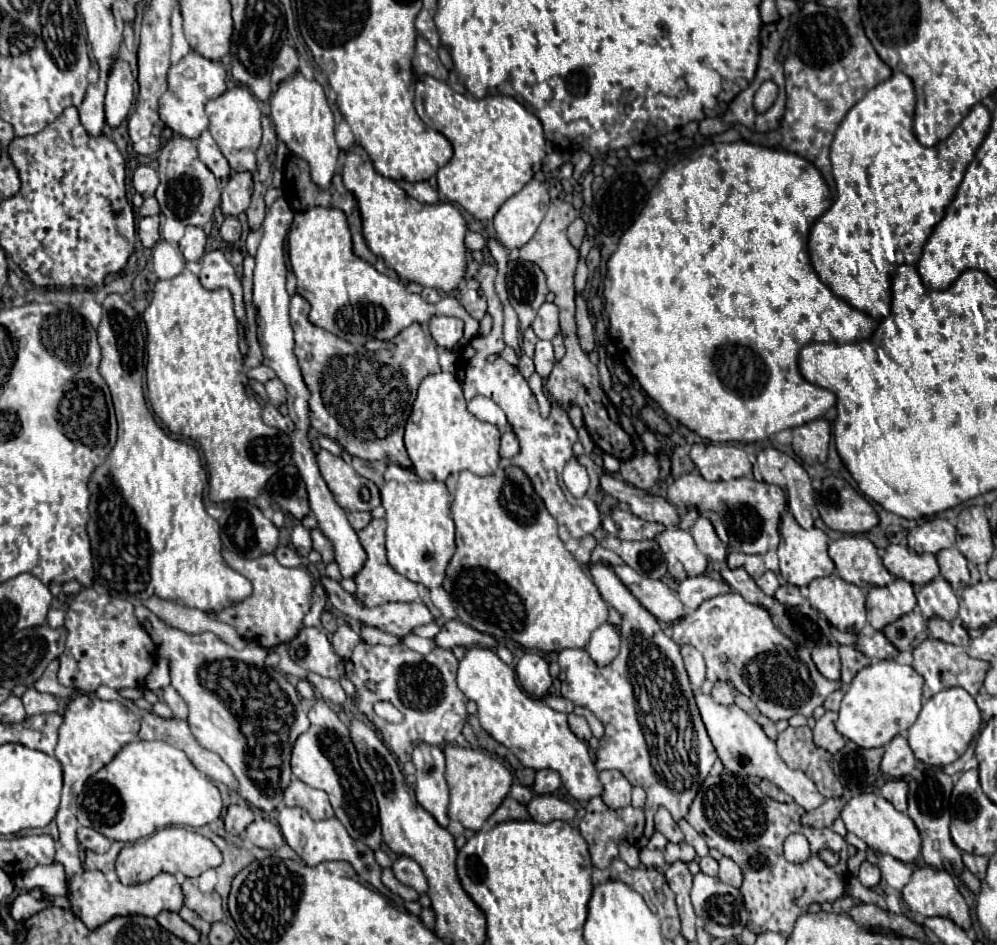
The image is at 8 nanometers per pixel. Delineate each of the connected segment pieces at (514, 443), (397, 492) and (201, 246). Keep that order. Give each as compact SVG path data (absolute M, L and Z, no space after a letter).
M505 431L503 437L501 437L501 451L499 451L499 455L509 459L509 457L515 457L517 453L519 453L517 437L513 435L513 431Z
M389 465L385 471L385 485L381 489L381 503L387 521L387 561L403 577L421 583L427 589L443 585L447 563L455 553L455 523L451 519L453 497L445 483L423 481L413 469Z
M189 225L189 227L185 229L183 239L179 241L179 249L181 249L181 253L183 253L183 257L185 257L187 261L197 261L197 259L201 259L203 253L205 253L205 241L207 241L207 239L205 239L203 229Z

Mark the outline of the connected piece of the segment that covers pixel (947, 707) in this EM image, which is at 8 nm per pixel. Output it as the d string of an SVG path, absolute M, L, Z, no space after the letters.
M961 687L943 689L931 699L923 703L923 709L917 721L909 727L909 747L913 749L915 757L927 765L949 765L957 761L965 749L969 747L971 739L981 727L981 713L977 709L975 699Z

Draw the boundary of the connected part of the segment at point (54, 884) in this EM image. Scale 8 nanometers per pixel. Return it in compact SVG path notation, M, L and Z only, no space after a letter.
M59 863L37 865L35 869L31 869L19 877L17 887L29 889L29 891L37 889L37 891L43 891L51 897L55 897L55 895L67 897L67 877L65 877L65 871Z

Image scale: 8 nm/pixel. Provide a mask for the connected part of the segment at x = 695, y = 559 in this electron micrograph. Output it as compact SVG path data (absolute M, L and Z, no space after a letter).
M669 527L657 537L657 543L667 559L673 579L683 581L687 577L697 577L703 575L703 571L707 569L707 557L695 547L689 531Z

